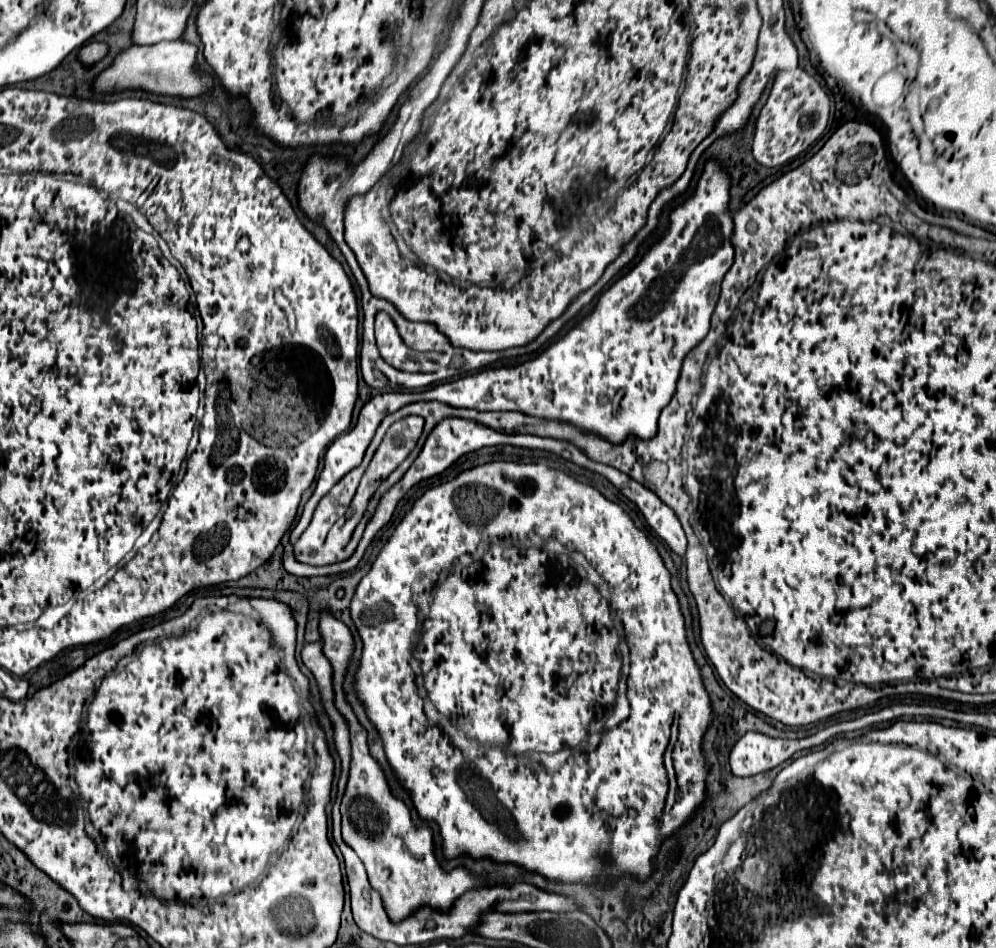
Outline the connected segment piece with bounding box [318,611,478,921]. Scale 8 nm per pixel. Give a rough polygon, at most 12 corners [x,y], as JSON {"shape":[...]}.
{"shape":[[320,613],[334,703],[350,729],[342,839],[392,921],[448,909],[478,879],[446,873],[344,701],[350,629]]}

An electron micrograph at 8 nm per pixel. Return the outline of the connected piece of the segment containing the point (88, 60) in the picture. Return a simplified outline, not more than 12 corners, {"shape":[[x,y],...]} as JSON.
{"shape":[[88,43],[78,51],[82,65],[94,65],[106,55],[104,43]]}

